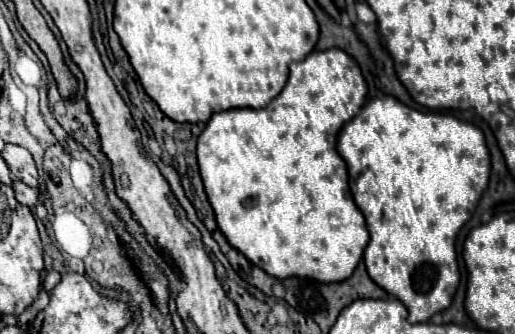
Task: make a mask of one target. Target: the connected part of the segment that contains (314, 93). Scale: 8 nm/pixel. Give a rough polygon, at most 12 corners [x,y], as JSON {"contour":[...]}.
{"contour":[[341,49],[265,109],[215,113],[199,175],[229,245],[339,283],[369,243],[339,129],[367,83]]}

